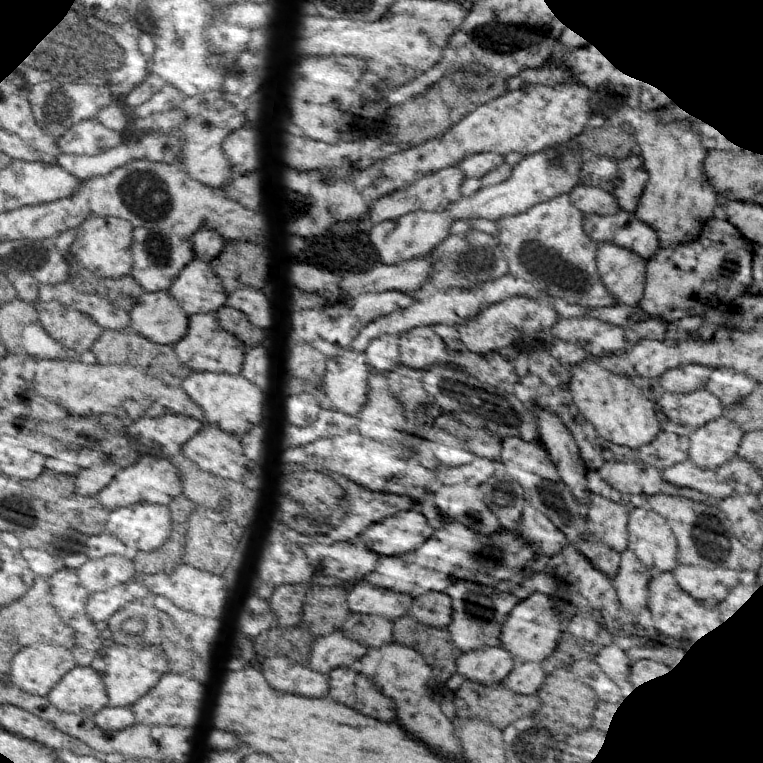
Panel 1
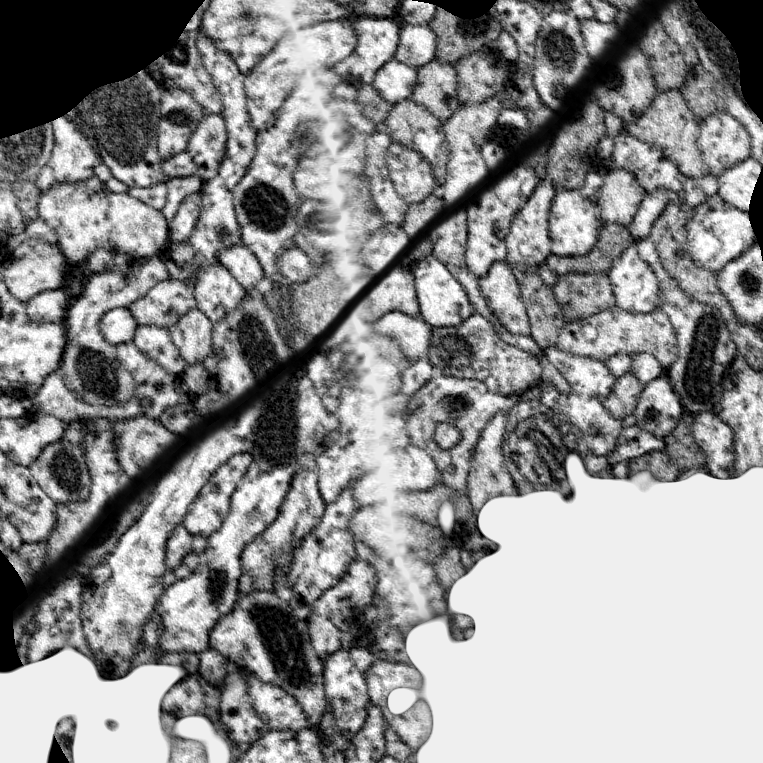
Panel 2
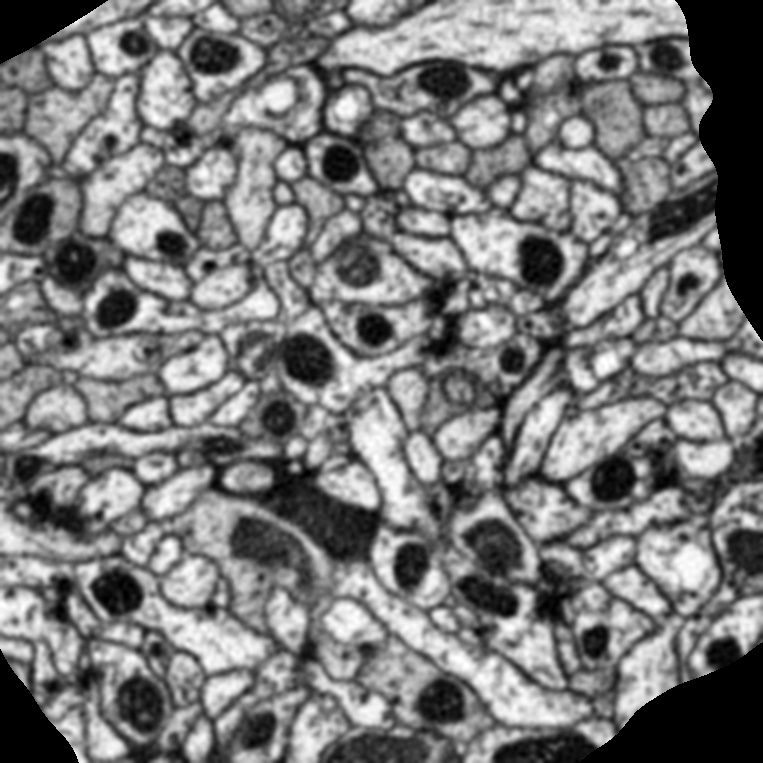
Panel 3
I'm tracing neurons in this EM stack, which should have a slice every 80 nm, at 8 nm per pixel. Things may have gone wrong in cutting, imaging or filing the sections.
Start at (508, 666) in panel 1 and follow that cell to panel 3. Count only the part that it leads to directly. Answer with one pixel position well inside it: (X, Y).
(586, 163)

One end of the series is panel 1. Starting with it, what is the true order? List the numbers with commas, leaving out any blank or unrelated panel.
1, 2, 3

